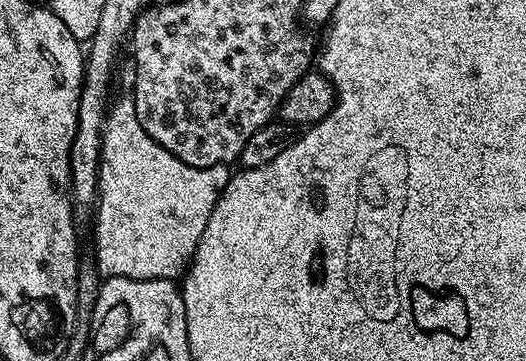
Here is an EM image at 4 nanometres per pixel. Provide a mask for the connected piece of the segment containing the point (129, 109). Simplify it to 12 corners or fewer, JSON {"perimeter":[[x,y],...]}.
{"perimeter":[[109,106],[94,250],[103,278],[181,278],[230,182]]}

